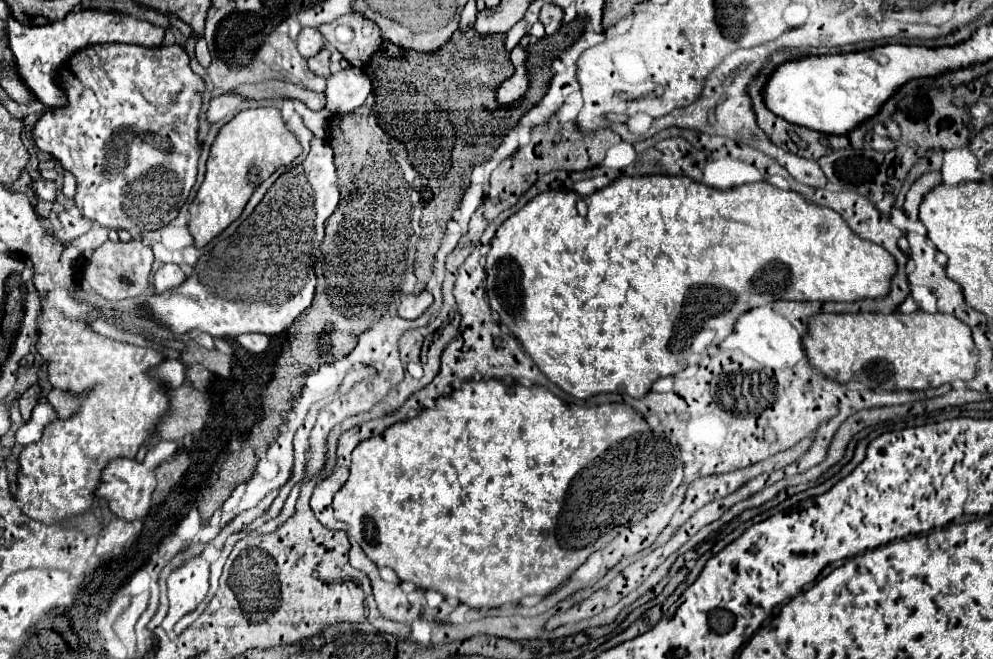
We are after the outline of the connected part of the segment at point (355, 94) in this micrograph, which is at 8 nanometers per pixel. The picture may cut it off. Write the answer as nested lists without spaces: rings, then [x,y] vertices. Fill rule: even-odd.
[[[347,67],[339,69],[327,79],[327,111],[332,115],[349,113],[359,109],[365,99],[371,93],[369,77],[363,73],[363,69]]]

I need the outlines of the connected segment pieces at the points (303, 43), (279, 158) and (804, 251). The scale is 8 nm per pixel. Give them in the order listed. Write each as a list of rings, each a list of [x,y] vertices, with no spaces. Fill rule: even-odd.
[[[307,27],[307,29],[303,29],[303,31],[299,33],[299,37],[297,37],[297,47],[299,47],[299,53],[301,53],[305,59],[309,59],[309,57],[317,55],[317,53],[325,47],[325,39],[323,39],[323,35],[319,33],[319,29]]]
[[[257,107],[257,109],[245,109],[237,113],[229,123],[225,123],[215,137],[211,145],[211,153],[207,159],[207,171],[205,179],[197,191],[195,201],[189,205],[189,233],[193,235],[195,247],[205,247],[213,237],[217,237],[221,231],[225,231],[245,209],[247,201],[251,199],[253,191],[267,179],[271,177],[279,167],[291,165],[295,157],[301,155],[301,145],[295,139],[295,135],[287,129],[281,111],[277,107]]]
[[[645,175],[645,177],[619,177],[611,185],[587,195],[579,197],[575,191],[547,191],[529,201],[521,211],[511,215],[495,233],[491,241],[491,253],[487,257],[487,293],[491,299],[491,309],[499,313],[499,321],[507,325],[507,329],[519,339],[523,349],[531,355],[539,371],[559,385],[565,393],[577,399],[589,399],[599,393],[625,393],[631,397],[643,397],[649,393],[651,385],[667,375],[675,375],[683,369],[683,363],[701,357],[701,353],[693,351],[693,339],[705,327],[715,331],[713,345],[719,345],[727,335],[733,333],[735,321],[741,313],[755,309],[757,305],[765,305],[777,299],[785,301],[861,301],[861,299],[877,299],[889,293],[889,285],[893,275],[897,273],[895,257],[877,247],[871,241],[861,239],[857,233],[849,229],[845,219],[829,209],[807,203],[795,191],[777,189],[765,181],[741,185],[737,189],[713,189],[691,177],[669,177],[669,175]],[[585,199],[589,213],[585,217],[577,211],[577,201]]]

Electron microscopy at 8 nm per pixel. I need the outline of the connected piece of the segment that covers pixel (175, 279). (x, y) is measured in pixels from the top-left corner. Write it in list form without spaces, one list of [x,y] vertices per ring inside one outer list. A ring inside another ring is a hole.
[[[163,265],[155,273],[155,289],[157,289],[157,293],[163,293],[163,291],[179,287],[185,279],[187,277],[185,277],[185,273],[181,271],[179,265]]]

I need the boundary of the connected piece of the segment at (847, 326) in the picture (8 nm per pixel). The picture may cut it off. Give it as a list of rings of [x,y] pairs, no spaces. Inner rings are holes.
[[[915,311],[911,315],[901,313],[819,313],[809,319],[809,327],[805,333],[805,353],[809,363],[821,371],[827,379],[837,383],[859,381],[869,389],[883,387],[883,383],[891,381],[895,389],[929,389],[939,387],[943,383],[951,383],[955,379],[971,381],[977,371],[977,347],[971,337],[971,329],[961,323],[953,315],[945,313],[923,313]]]

